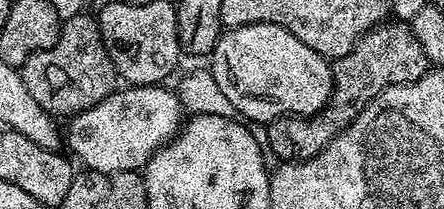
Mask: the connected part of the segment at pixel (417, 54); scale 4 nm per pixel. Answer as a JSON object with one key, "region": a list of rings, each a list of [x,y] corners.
{"region":[[[387,21],[373,27],[367,35],[359,37],[358,44],[344,57],[337,59],[332,70],[334,91],[330,94],[325,109],[317,115],[305,117],[284,115],[265,124],[265,142],[269,154],[271,151],[275,155],[275,160],[301,161],[320,153],[386,87],[404,85],[424,77],[428,70],[428,60],[424,49],[420,49],[420,41],[416,41],[409,22]]]}

